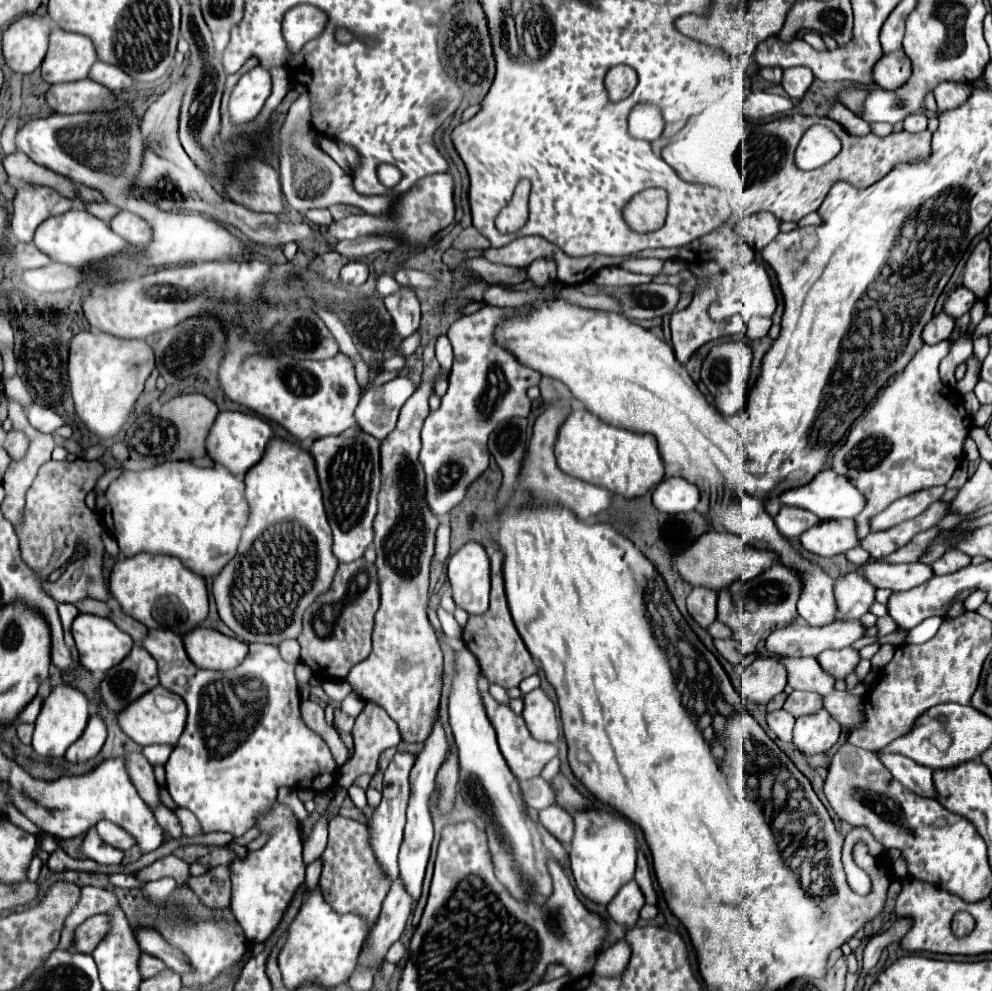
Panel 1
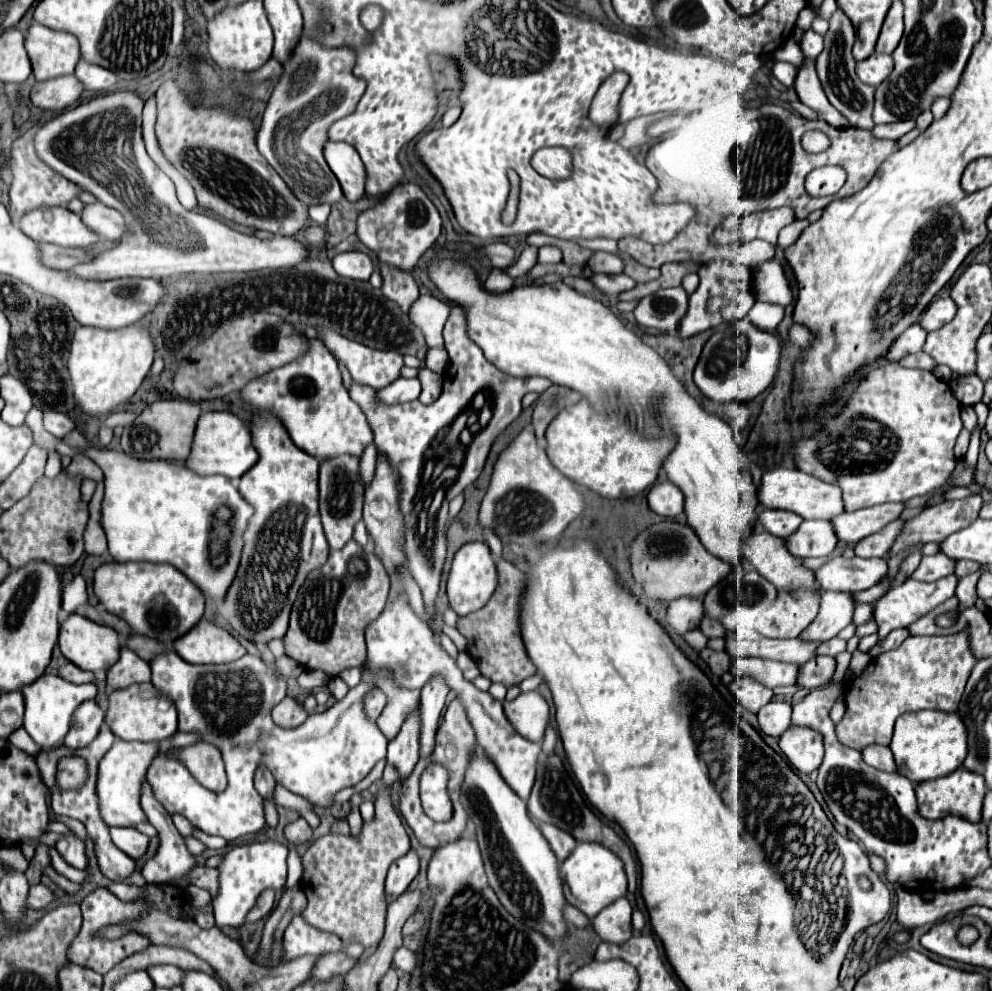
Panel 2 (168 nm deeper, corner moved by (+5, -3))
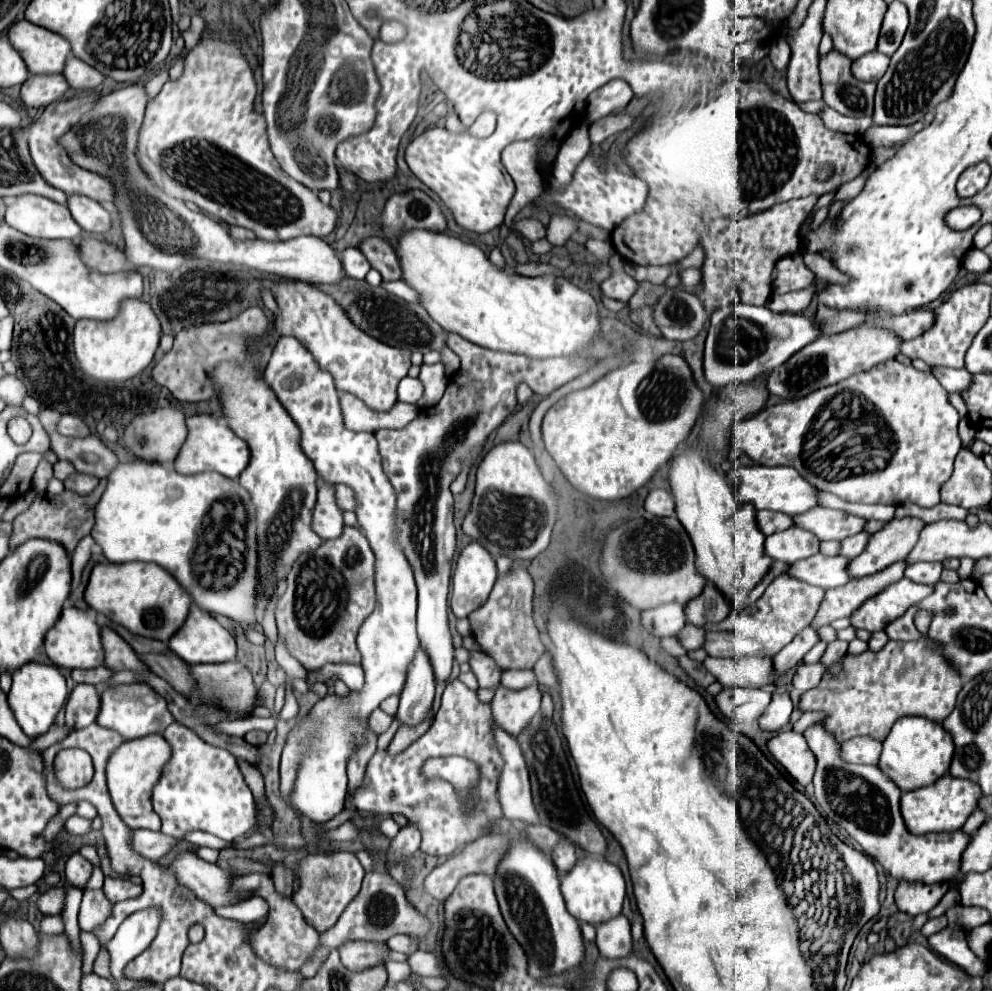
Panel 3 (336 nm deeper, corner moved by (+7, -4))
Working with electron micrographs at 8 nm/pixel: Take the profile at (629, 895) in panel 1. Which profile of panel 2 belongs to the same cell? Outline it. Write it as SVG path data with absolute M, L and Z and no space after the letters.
M621 897L607 905L595 919L593 927L597 935L607 943L625 943L633 935L631 927L631 903L627 897Z

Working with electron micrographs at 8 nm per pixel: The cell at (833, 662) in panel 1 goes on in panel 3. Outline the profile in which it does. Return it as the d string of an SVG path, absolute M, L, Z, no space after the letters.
M799 664L793 676L793 688L797 690L811 690L815 688L821 678L825 674L825 666L823 664Z

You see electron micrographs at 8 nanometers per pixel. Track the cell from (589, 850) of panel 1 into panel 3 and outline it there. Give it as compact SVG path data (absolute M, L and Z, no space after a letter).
M585 856L575 864L571 872L561 876L561 892L567 904L567 910L579 920L587 924L603 924L613 916L621 914L625 900L625 880L621 870L615 864L609 864L603 858Z

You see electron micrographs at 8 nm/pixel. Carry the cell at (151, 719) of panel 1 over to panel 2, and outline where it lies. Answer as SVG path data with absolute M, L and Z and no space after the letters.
M151 683L131 685L109 695L109 709L105 723L123 741L141 741L141 743L159 743L177 733L177 709L171 699L163 697Z

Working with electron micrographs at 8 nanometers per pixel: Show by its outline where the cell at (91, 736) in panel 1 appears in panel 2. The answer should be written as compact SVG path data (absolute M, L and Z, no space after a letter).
M85 701L83 707L75 711L71 731L67 733L63 745L69 749L87 747L99 735L103 721L105 721L105 711L95 701Z

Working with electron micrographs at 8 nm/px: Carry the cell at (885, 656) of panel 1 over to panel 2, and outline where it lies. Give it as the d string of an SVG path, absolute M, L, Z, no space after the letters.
M947 575L947 577L943 577L935 583L921 583L921 581L915 581L915 579L907 579L905 583L895 585L893 589L889 589L875 603L875 609L873 609L873 617L879 625L879 641L883 641L897 627L909 627L911 623L915 623L915 619L921 619L923 615L927 615L927 611L933 611L939 603L953 597L957 581L959 581L957 575Z

